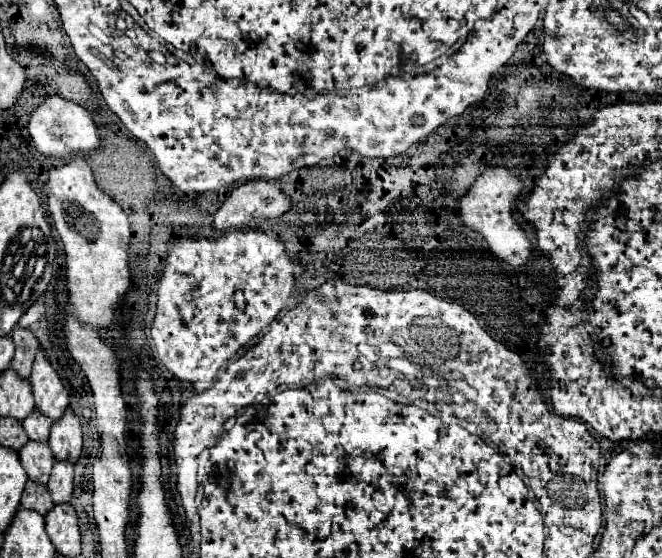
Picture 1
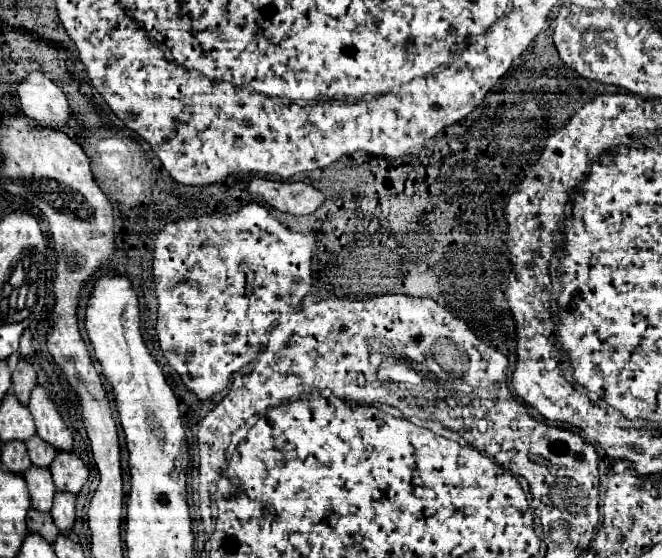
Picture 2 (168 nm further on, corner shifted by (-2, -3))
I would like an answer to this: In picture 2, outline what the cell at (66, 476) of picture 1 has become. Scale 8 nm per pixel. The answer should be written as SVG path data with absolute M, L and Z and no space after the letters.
M56 492L54 494L54 506L50 510L58 530L70 530L74 524L74 506L76 506L76 496L68 492Z

